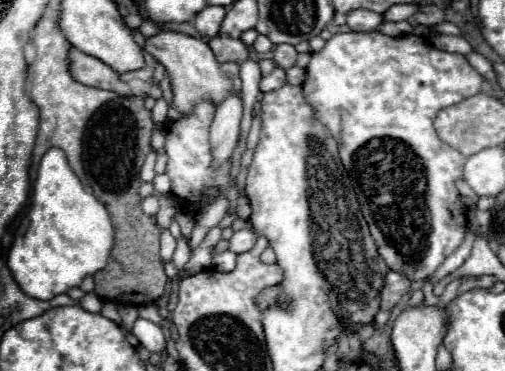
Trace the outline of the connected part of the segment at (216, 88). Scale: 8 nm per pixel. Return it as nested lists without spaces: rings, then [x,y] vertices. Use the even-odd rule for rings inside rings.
[[[160,30],[158,34],[146,38],[144,50],[152,54],[160,64],[164,64],[166,72],[170,74],[172,82],[172,104],[178,108],[180,114],[186,114],[192,110],[194,104],[202,100],[212,100],[214,104],[222,102],[230,90],[238,90],[240,94],[240,74],[238,64],[220,64],[216,62],[210,46],[202,38],[194,38],[182,32],[172,30]]]

